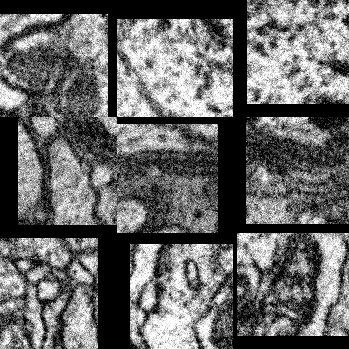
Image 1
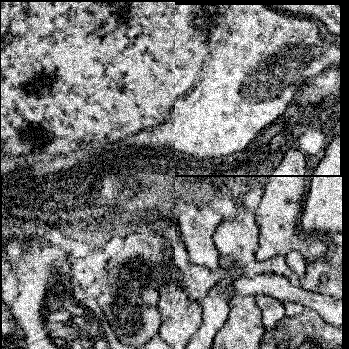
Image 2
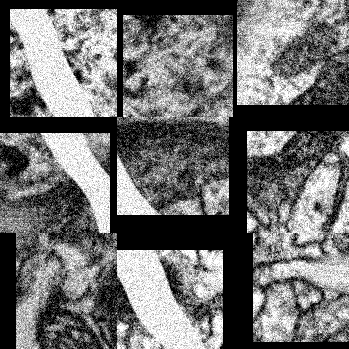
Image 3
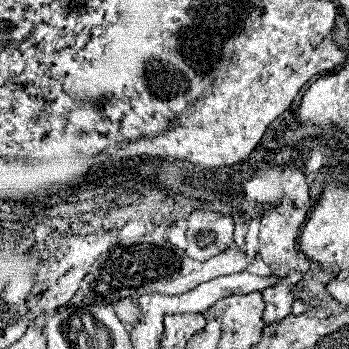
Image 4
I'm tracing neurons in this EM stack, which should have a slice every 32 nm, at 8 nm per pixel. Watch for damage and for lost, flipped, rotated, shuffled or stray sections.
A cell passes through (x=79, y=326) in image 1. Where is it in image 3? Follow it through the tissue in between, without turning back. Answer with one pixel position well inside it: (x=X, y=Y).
(x=274, y=330)

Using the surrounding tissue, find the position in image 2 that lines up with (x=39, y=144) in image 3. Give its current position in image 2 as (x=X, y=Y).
(x=64, y=119)

